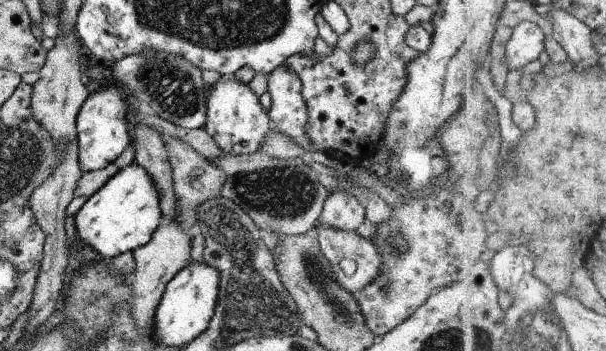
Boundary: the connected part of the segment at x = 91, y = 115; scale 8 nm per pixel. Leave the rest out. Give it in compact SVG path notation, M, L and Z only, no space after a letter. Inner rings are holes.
M109 79L100 88L89 90L85 103L75 117L77 163L82 174L103 169L105 165L113 163L121 151L130 145L131 105L127 93Z

